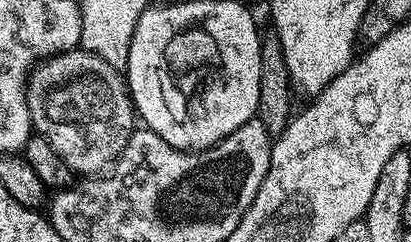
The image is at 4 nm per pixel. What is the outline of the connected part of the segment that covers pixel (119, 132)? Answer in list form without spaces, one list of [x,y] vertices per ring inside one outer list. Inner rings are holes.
[[[80,47],[57,53],[33,66],[25,87],[25,98],[31,111],[34,130],[55,147],[55,151],[77,175],[97,175],[108,170],[117,156],[127,147],[135,128],[133,98],[129,95],[126,78],[111,63]]]

